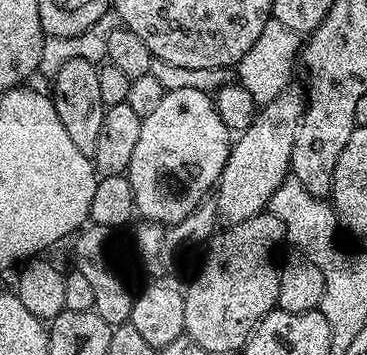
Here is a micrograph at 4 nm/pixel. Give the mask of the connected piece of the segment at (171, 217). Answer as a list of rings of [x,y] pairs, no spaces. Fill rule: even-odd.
[[[180,87],[177,91],[166,92],[153,105],[152,112],[143,116],[142,133],[138,133],[138,142],[126,172],[130,189],[134,193],[137,216],[150,223],[165,225],[175,225],[190,217],[196,206],[205,202],[215,188],[233,142],[228,127],[222,125],[222,117],[218,117],[216,104],[209,92],[207,95],[196,87]]]

